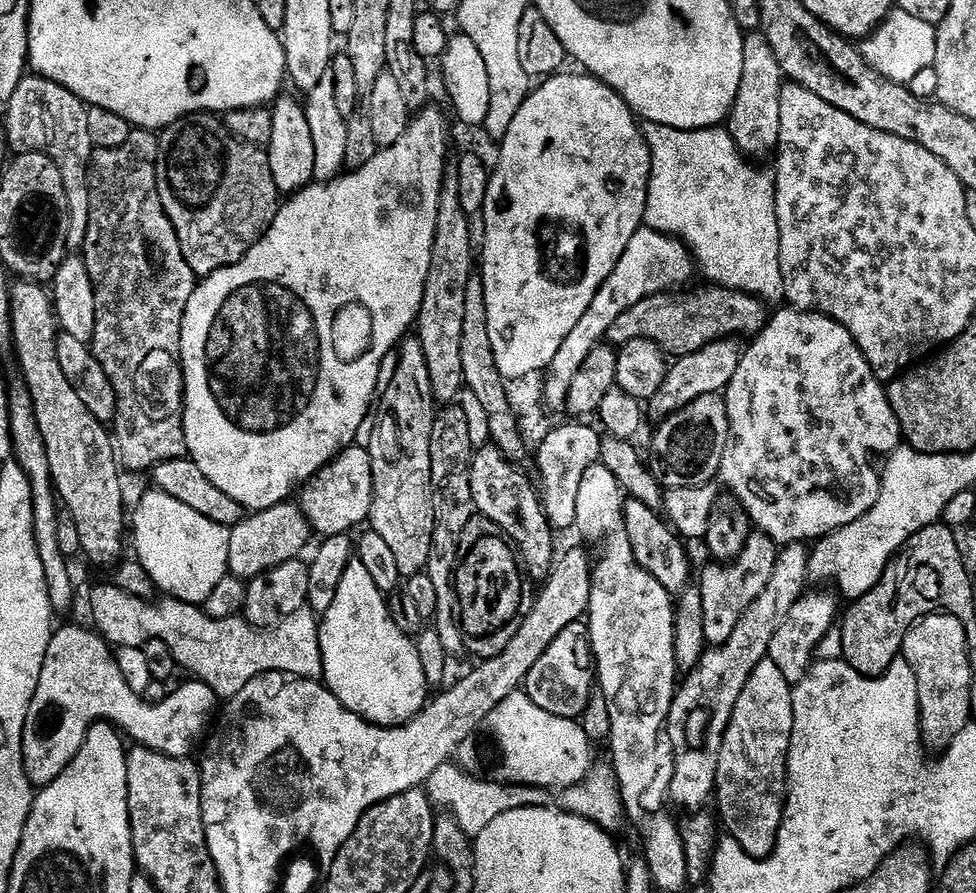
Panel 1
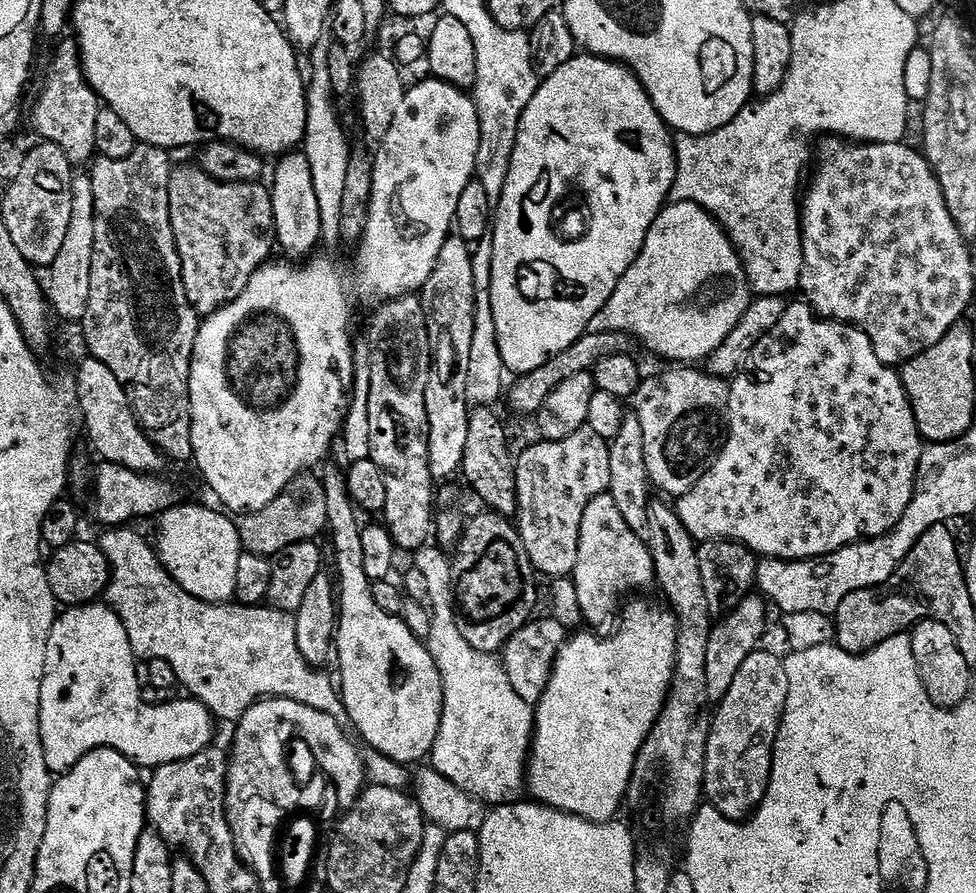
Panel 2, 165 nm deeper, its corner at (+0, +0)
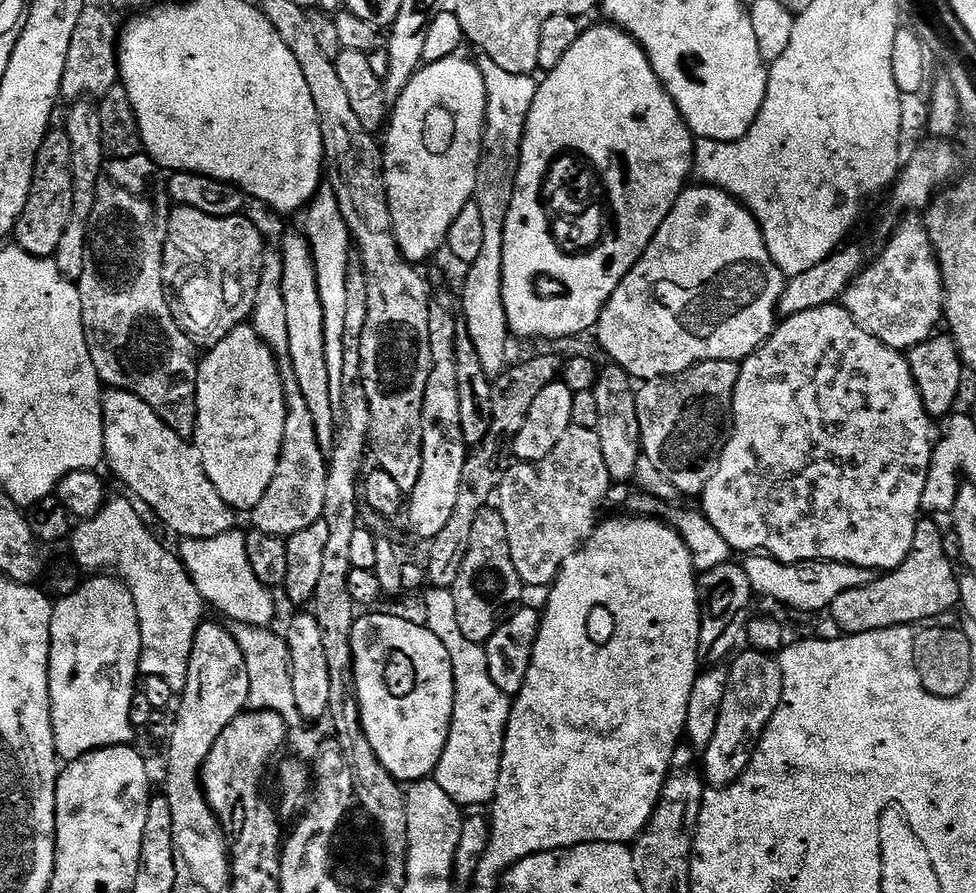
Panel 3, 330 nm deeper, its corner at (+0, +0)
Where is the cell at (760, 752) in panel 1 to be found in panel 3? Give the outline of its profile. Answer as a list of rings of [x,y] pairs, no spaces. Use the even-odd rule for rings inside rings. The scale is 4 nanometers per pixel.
[[[744,650],[731,661],[728,689],[718,714],[718,726],[714,738],[710,738],[710,746],[702,752],[702,775],[711,787],[725,788],[746,770],[756,752],[756,745],[778,710],[781,698],[782,670],[775,655]]]

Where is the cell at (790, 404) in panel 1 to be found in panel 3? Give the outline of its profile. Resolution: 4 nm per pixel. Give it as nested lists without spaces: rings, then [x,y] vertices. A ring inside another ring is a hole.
[[[839,303],[785,316],[768,335],[768,341],[740,364],[728,444],[722,450],[722,458],[718,470],[714,470],[714,478],[710,478],[702,493],[703,514],[736,554],[767,554],[784,564],[823,560],[853,564],[854,567],[869,570],[880,568],[876,570],[881,573],[891,572],[912,553],[914,546],[916,526],[922,516],[922,494],[926,490],[928,471],[934,462],[932,451],[935,448],[937,451],[938,448],[938,432],[936,436],[936,428],[932,424],[935,424],[933,417],[924,409],[907,355],[870,335]]]

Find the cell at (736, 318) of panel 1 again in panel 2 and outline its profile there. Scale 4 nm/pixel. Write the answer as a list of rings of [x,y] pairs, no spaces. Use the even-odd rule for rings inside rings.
[[[587,331],[582,338],[578,338],[578,342],[566,346],[566,350],[562,350],[562,354],[554,354],[554,358],[550,358],[542,366],[538,366],[538,370],[530,370],[517,375],[513,379],[516,381],[513,382],[512,389],[510,389],[511,384],[507,389],[506,400],[508,396],[508,404],[516,412],[535,414],[544,405],[549,394],[566,378],[574,378],[574,374],[591,372],[598,362],[602,362],[602,358],[632,356],[635,353],[635,348],[638,348],[637,341],[622,331]]]

